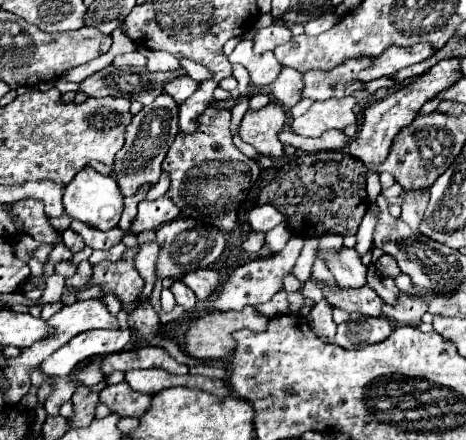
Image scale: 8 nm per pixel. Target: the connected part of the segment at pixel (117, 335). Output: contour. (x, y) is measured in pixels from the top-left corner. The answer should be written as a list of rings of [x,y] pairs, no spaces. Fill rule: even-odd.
[[[92,329],[88,333],[80,333],[80,337],[74,337],[68,341],[68,345],[62,345],[58,351],[54,351],[50,357],[46,357],[40,363],[42,373],[50,377],[62,377],[70,375],[76,365],[90,357],[104,357],[110,353],[120,353],[130,343],[130,331],[128,329]]]

